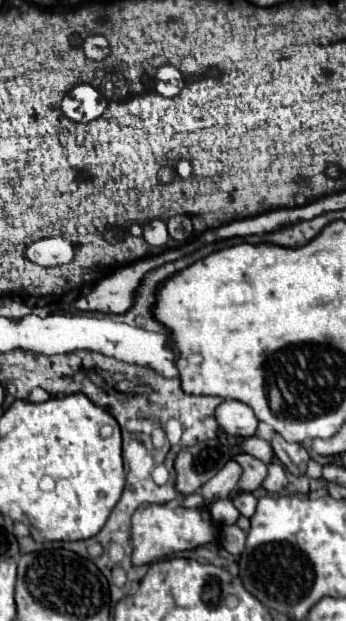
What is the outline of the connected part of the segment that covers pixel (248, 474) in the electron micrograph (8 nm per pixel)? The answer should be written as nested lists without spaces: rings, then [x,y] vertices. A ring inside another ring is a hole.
[[[239,453],[239,455],[233,455],[231,459],[237,461],[241,465],[241,469],[243,469],[237,487],[241,491],[255,491],[255,489],[259,489],[263,477],[267,475],[267,465],[263,461],[259,461],[257,457],[249,455],[249,453]]]

